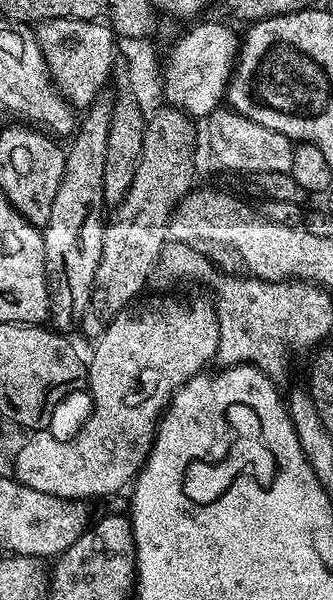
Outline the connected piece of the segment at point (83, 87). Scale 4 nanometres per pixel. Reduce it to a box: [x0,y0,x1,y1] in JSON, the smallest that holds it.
[36,18,116,109]

